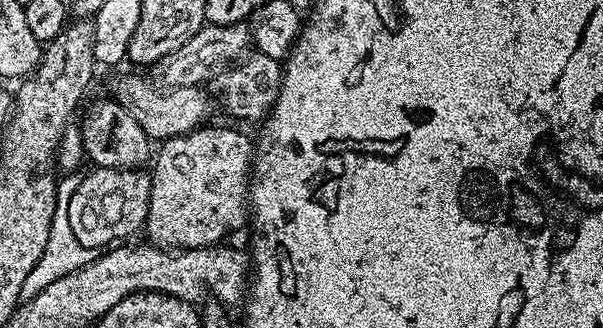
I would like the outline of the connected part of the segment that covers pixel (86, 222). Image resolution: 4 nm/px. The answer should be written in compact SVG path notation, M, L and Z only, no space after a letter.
M96 167L90 171L92 172L90 172L87 176L84 175L81 178L78 187L74 191L74 195L70 199L70 211L68 212L68 214L70 215L70 227L74 231L74 235L78 239L78 243L82 243L83 245L87 245L89 247L96 247L96 244L98 244L99 241L112 241L108 243L116 243L121 239L131 238L128 236L130 236L131 233L138 232L139 229L141 232L141 230L145 228L146 222L148 220L148 208L150 207L150 191L152 190L151 174L142 169L116 169L102 167Z

